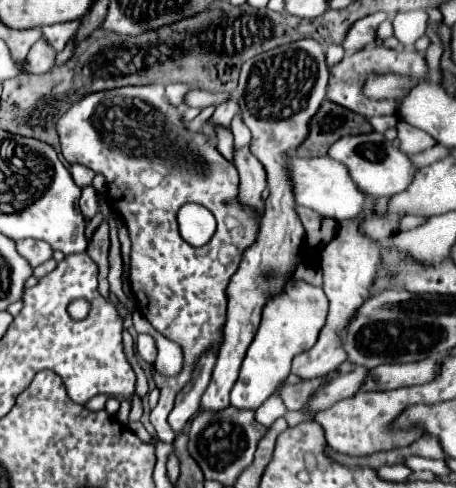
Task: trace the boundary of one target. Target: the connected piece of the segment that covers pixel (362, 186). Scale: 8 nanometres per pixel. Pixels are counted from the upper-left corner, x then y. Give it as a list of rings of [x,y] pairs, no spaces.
[[[366,133],[366,135],[348,135],[338,139],[330,149],[328,155],[336,159],[338,163],[346,165],[350,171],[350,177],[354,179],[356,187],[368,195],[368,197],[392,197],[398,191],[404,191],[412,177],[416,175],[416,169],[412,167],[406,153],[394,149],[390,141],[386,141],[380,133]]]

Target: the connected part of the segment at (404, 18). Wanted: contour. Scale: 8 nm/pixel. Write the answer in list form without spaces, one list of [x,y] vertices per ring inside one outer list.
[[[420,11],[398,13],[394,35],[402,47],[412,47],[420,39]]]

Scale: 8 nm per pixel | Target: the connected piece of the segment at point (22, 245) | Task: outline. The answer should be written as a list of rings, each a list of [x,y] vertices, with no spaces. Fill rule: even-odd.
[[[24,239],[24,241],[16,243],[16,249],[32,267],[38,267],[40,263],[44,263],[44,261],[48,261],[52,257],[52,247],[48,243],[44,243],[44,241]]]

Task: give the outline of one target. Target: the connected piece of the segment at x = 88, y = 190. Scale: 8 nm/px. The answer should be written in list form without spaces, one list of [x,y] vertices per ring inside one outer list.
[[[84,187],[84,189],[82,189],[80,209],[82,209],[82,215],[84,215],[84,219],[86,219],[86,221],[88,221],[88,219],[92,219],[98,211],[102,211],[102,213],[110,213],[110,209],[108,209],[108,205],[106,205],[106,203],[102,203],[102,205],[98,203],[94,187]]]

